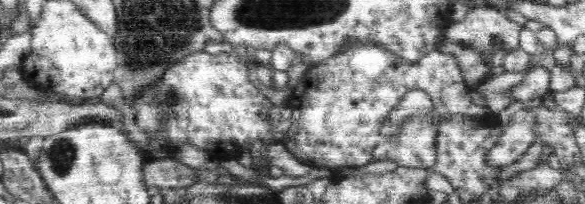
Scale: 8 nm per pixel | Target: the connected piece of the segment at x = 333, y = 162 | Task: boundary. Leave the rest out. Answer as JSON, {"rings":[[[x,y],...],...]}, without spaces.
{"rings":[[[347,39],[343,44],[342,53],[312,65],[303,73],[287,103],[292,110],[291,126],[281,142],[299,161],[310,167],[328,167],[329,169],[361,167],[372,161],[389,159],[401,167],[430,168],[437,159],[436,135],[439,123],[437,116],[417,114],[409,117],[403,122],[399,133],[391,142],[379,133],[381,124],[386,117],[389,117],[391,109],[411,89],[423,89],[433,101],[433,112],[438,115],[446,113],[484,118],[491,114],[489,107],[481,107],[471,101],[470,92],[473,88],[465,83],[461,68],[451,55],[445,55],[433,49],[419,62],[409,63],[397,58],[395,54],[391,54],[377,43],[363,43],[356,39]]]}

